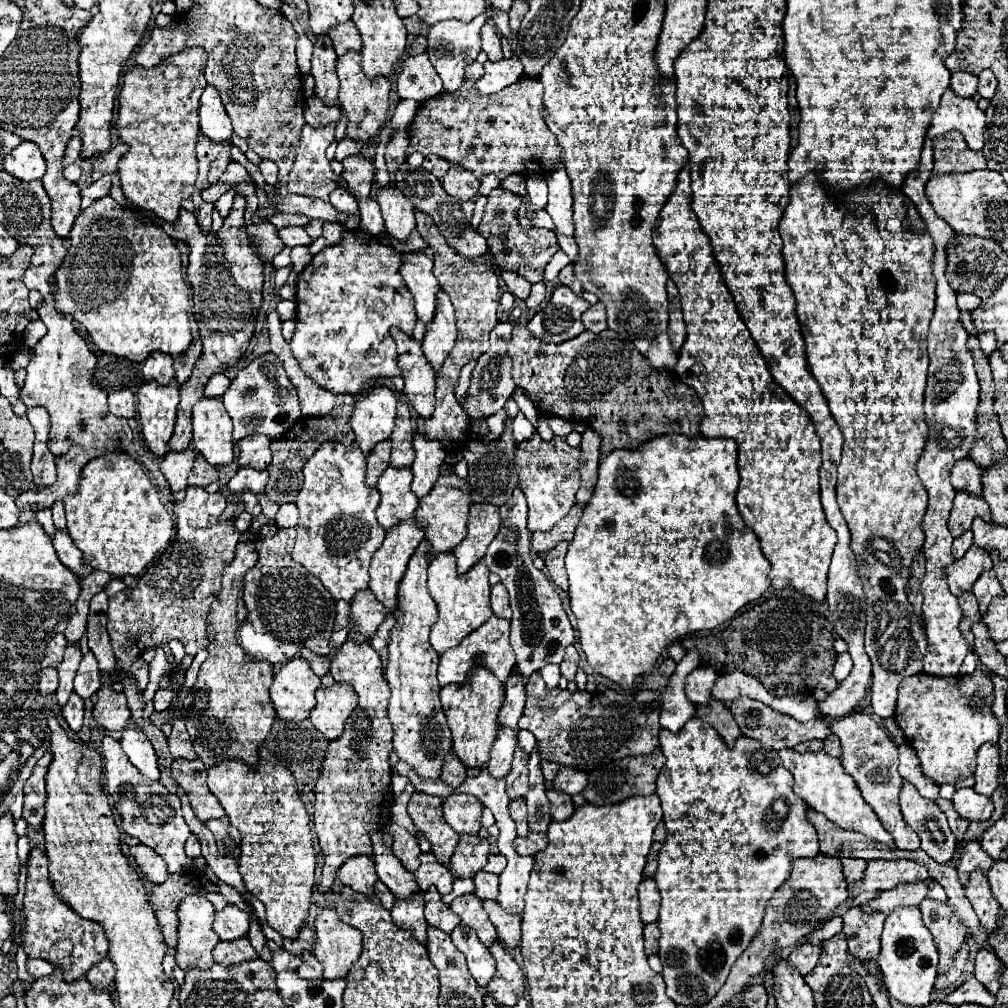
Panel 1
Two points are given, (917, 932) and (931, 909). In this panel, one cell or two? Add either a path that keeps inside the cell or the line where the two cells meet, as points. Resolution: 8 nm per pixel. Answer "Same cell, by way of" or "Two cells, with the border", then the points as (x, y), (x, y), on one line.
Two cells, with the border (919, 906), (923, 923), (925, 927), (929, 928), (937, 946), (939, 954), (937, 963), (938, 974)

